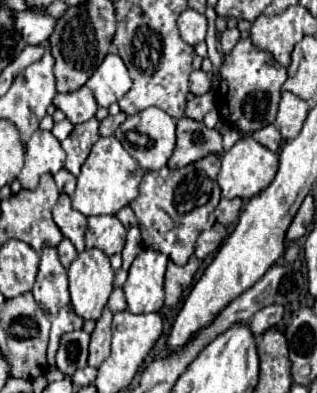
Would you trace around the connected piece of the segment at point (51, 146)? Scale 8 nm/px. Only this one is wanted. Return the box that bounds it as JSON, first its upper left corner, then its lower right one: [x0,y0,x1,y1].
[18,129,66,189]

